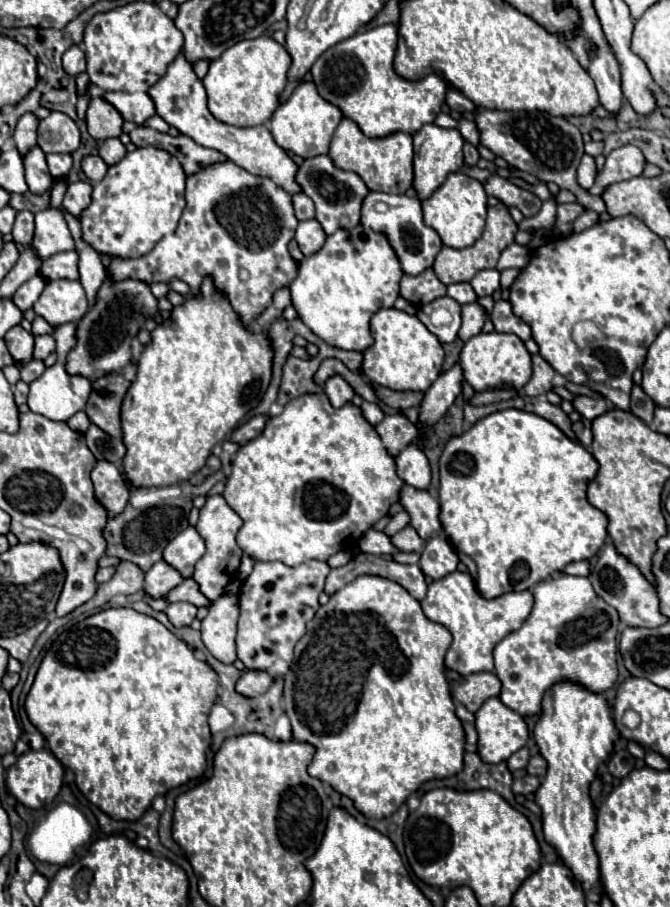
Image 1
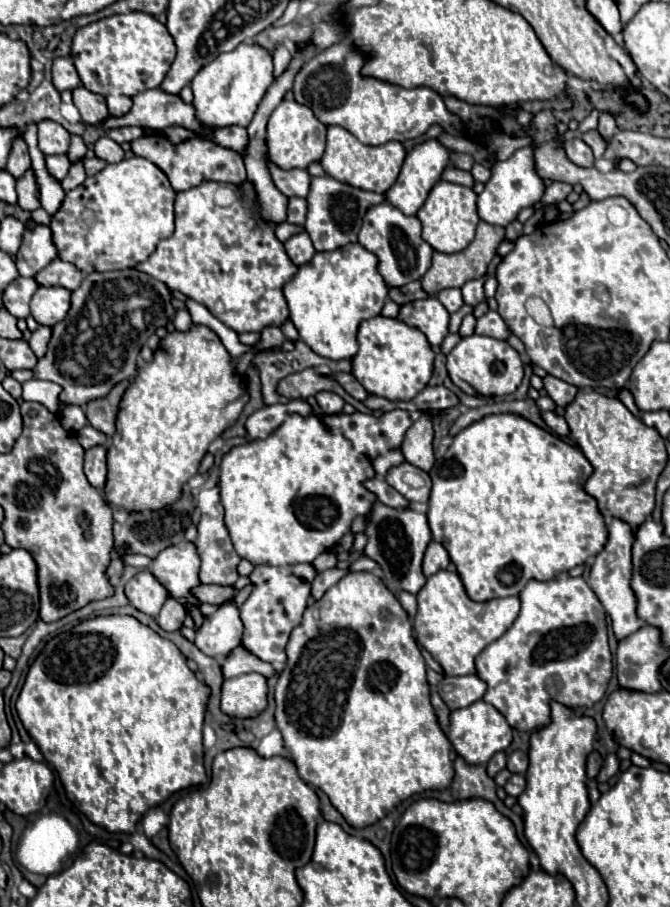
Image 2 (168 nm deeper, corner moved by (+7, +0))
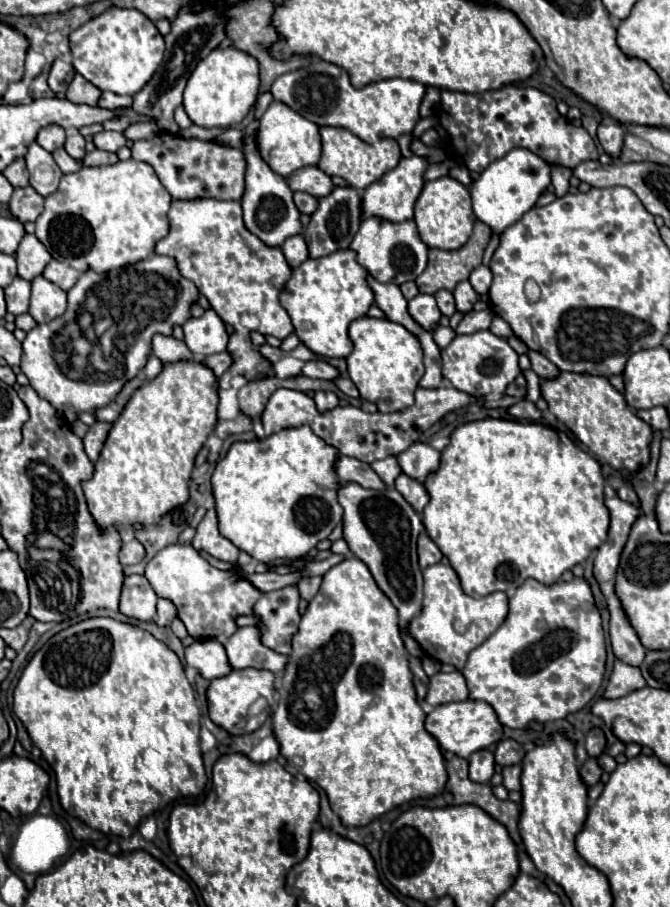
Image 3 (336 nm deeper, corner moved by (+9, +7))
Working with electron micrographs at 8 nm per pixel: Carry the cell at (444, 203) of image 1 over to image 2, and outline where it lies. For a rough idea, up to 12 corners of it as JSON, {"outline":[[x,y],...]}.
{"outline":[[440,180],[418,210],[438,252],[464,250],[480,222],[476,194]]}

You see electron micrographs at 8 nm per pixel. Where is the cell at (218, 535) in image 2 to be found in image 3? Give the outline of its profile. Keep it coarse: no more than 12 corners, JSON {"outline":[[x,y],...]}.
{"outline":[[214,509],[196,527],[192,547],[218,561],[238,561]]}

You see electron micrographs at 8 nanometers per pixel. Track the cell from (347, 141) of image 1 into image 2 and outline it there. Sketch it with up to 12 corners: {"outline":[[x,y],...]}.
{"outline":[[328,126],[320,164],[328,176],[384,194],[406,150],[366,146]]}

